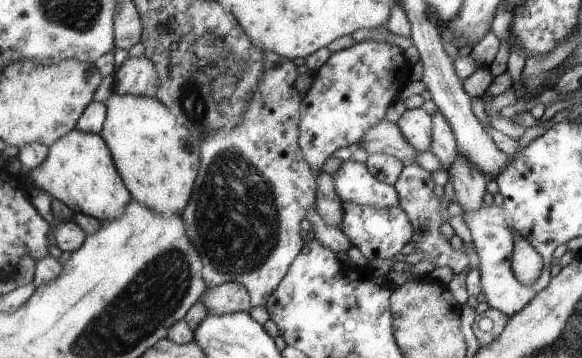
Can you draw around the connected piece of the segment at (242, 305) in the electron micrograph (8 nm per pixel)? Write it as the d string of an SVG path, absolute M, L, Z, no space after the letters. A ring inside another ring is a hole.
M227 281L215 288L208 288L202 300L210 315L250 311L253 307L247 287L235 281Z

